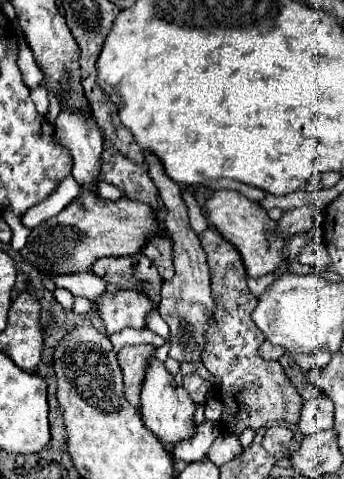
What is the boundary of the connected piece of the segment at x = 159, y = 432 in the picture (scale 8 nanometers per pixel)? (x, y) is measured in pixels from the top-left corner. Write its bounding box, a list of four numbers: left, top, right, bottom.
[140,357,196,449]

